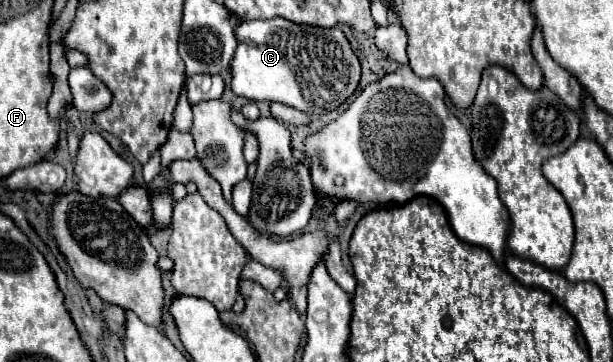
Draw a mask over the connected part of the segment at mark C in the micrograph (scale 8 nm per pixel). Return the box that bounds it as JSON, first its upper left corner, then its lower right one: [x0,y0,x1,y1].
[232,17,360,115]

